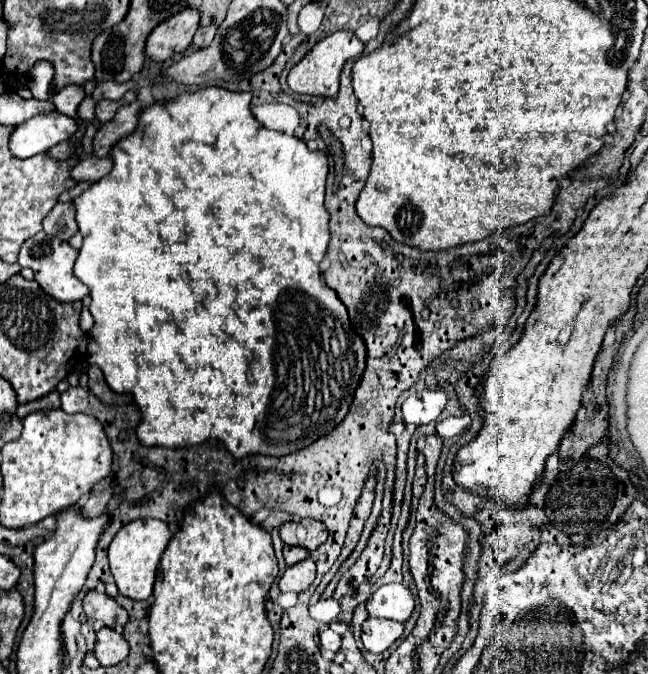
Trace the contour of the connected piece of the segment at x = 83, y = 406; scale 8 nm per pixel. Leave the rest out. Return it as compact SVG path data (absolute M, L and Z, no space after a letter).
M75 386L61 394L61 408L65 412L87 412L89 410L89 390Z

